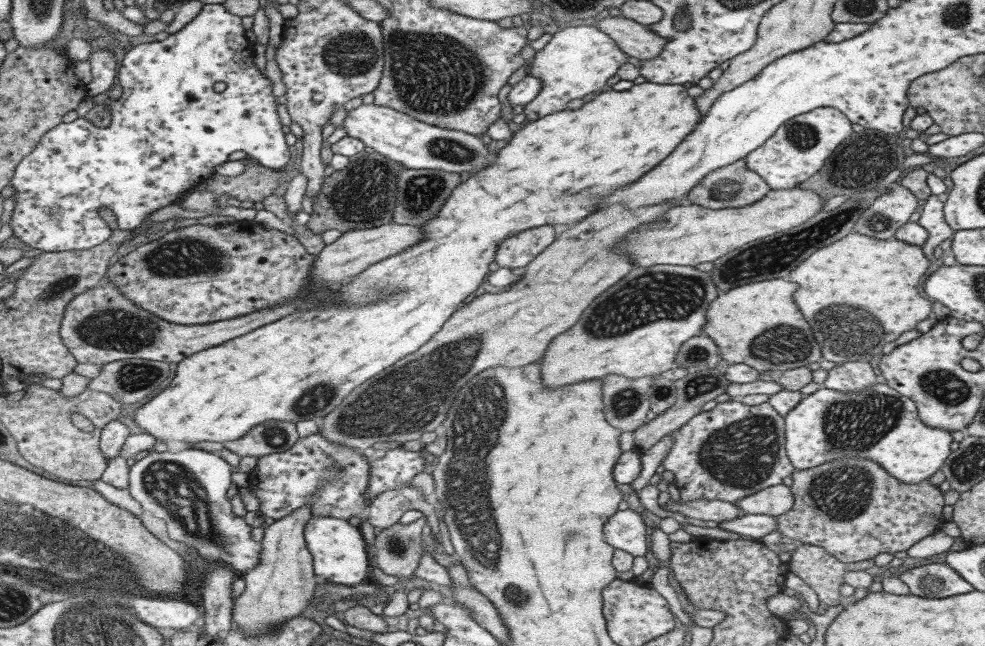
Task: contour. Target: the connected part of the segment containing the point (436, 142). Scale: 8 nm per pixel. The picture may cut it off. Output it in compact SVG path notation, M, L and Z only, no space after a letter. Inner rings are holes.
M362 104L348 112L342 122L347 136L360 140L366 147L375 150L402 165L406 169L434 169L446 172L478 172L496 159L497 152L489 152L481 136L465 134L462 130L448 130L419 122L406 114L386 106Z

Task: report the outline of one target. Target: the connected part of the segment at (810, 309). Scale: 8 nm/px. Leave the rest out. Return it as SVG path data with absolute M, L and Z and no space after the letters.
M852 232L850 236L820 248L800 266L796 266L796 270L790 272L790 282L800 284L796 304L815 334L823 359L837 364L849 360L867 360L876 367L880 358L896 350L896 338L916 329L918 322L926 320L928 316L933 316L933 301L920 296L920 278L928 272L931 262L921 246L896 238L880 240Z

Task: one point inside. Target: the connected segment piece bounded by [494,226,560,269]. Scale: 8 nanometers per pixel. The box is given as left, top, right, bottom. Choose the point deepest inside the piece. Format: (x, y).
(517, 251)

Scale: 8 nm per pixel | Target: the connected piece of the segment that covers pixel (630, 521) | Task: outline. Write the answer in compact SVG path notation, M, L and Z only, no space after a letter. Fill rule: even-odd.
M632 509L616 512L604 524L604 539L614 550L624 550L632 554L632 557L644 557L650 548L646 541L646 517Z

